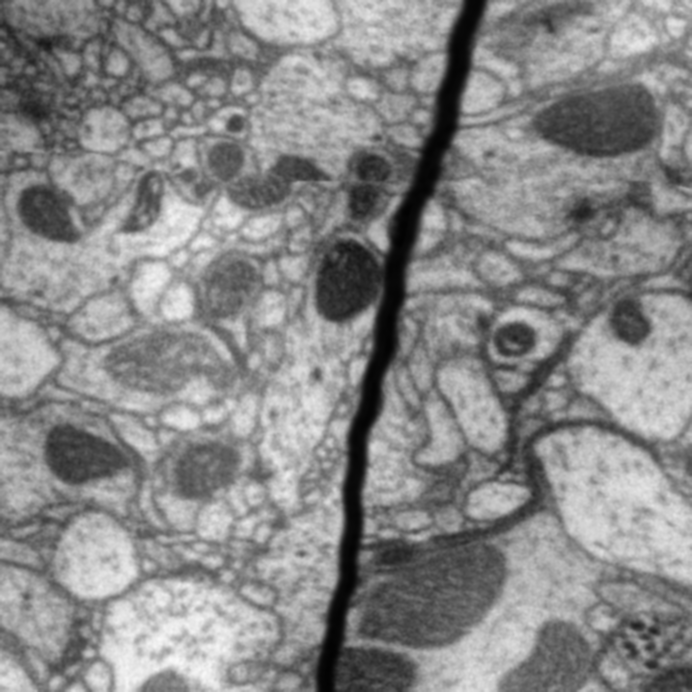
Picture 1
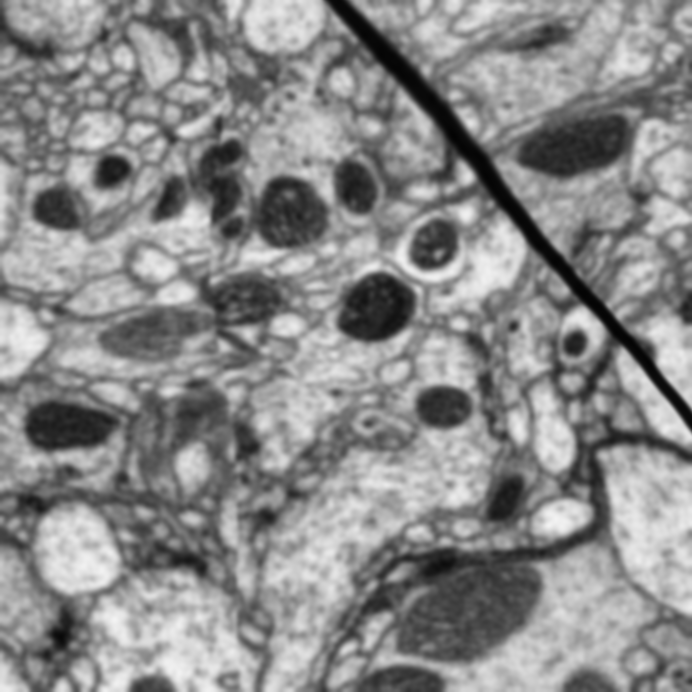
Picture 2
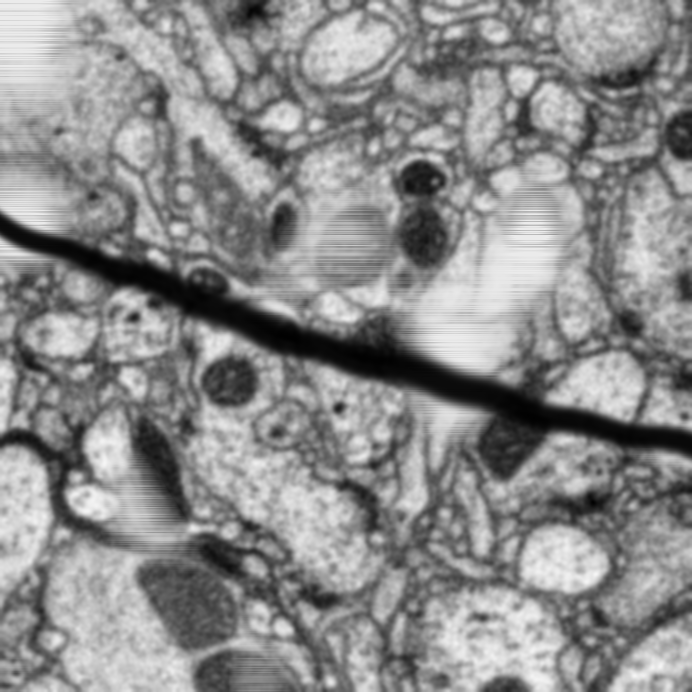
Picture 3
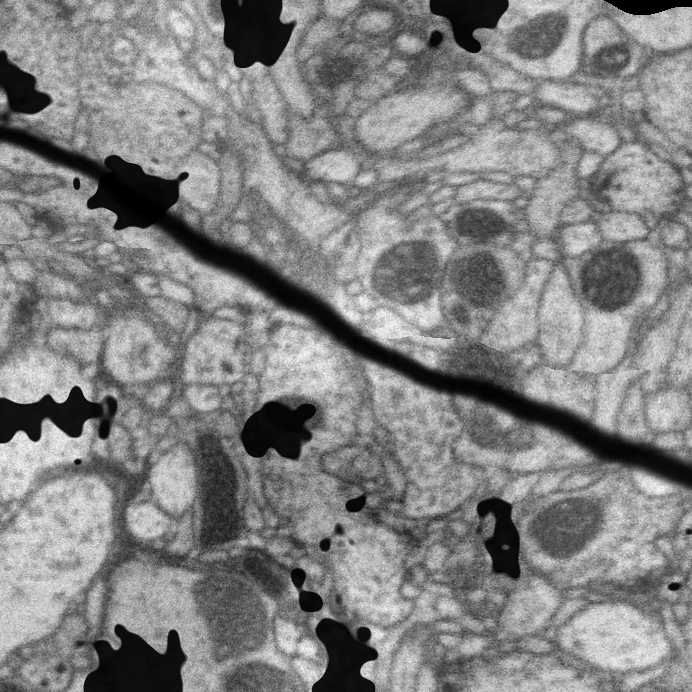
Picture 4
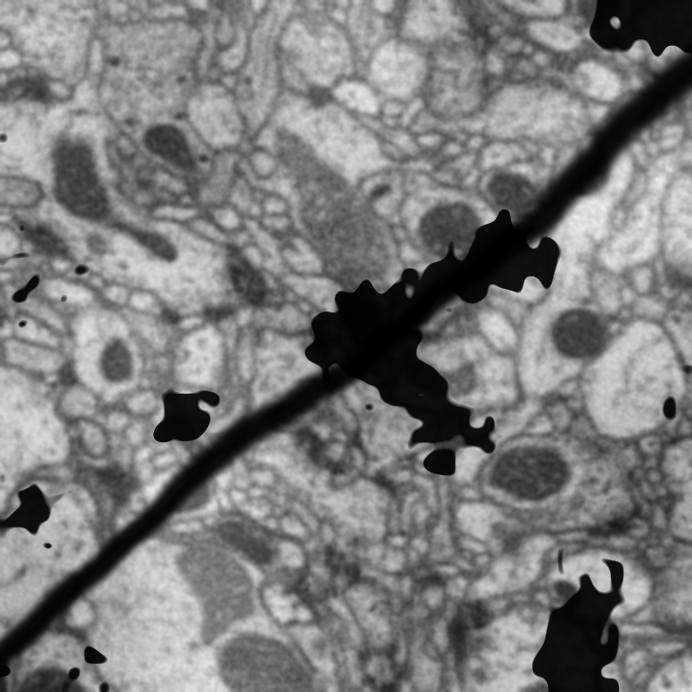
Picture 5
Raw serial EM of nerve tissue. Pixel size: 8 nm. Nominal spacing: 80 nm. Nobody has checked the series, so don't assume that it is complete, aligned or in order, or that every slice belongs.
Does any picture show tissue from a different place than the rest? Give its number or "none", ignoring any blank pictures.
none

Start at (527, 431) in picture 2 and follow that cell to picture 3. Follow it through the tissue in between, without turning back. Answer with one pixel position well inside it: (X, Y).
(135, 379)

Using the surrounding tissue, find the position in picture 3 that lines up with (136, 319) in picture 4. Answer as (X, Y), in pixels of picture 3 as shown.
(45, 306)

